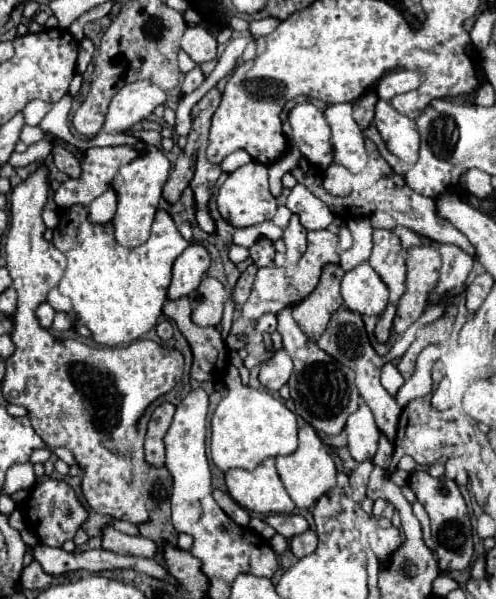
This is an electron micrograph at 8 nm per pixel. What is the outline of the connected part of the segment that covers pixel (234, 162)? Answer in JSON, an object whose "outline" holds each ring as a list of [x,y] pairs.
{"outline":[[[239,150],[239,152],[229,154],[229,156],[221,162],[221,170],[223,170],[225,174],[231,174],[231,172],[235,172],[237,168],[241,168],[243,164],[249,164],[249,162],[251,162],[251,156],[247,156],[247,152]]]}

